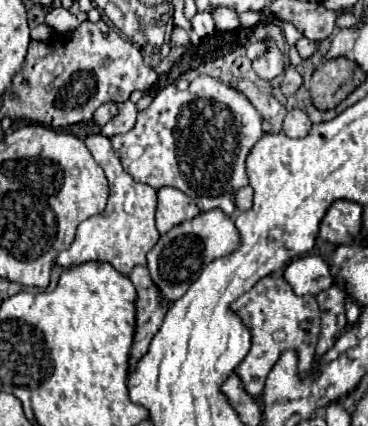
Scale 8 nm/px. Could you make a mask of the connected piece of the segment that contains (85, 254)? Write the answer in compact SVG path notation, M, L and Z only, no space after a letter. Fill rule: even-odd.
M102 134L88 136L86 146L110 182L108 204L106 204L106 210L102 214L92 216L78 226L78 232L76 232L72 246L68 250L60 252L58 264L64 268L70 268L70 266L78 266L78 264L90 262L90 260L110 262L120 274L128 276L134 266L146 264L148 250L154 248L154 244L160 238L156 224L154 224L156 190L148 184L134 182L134 178L128 172L124 172L118 156L114 154L112 144L106 136L102 136Z

